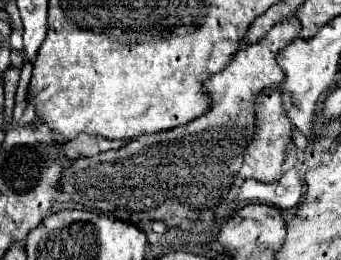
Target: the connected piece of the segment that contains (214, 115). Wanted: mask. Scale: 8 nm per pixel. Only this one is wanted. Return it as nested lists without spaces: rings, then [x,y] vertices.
[[[286,19],[274,25],[260,43],[236,51],[234,59],[224,71],[214,73],[210,79],[206,79],[204,91],[206,95],[210,95],[210,109],[206,113],[170,131],[136,137],[118,151],[98,153],[94,157],[80,157],[62,173],[62,183],[58,183],[58,187],[62,187],[62,193],[68,193],[74,203],[122,221],[128,221],[130,215],[142,215],[148,221],[162,221],[166,227],[180,227],[182,223],[196,221],[202,211],[216,209],[228,197],[228,191],[240,169],[246,145],[254,135],[254,101],[260,91],[268,87],[278,87],[282,83],[282,69],[278,69],[278,63],[274,61],[282,47],[298,39],[298,33],[298,19]]]

